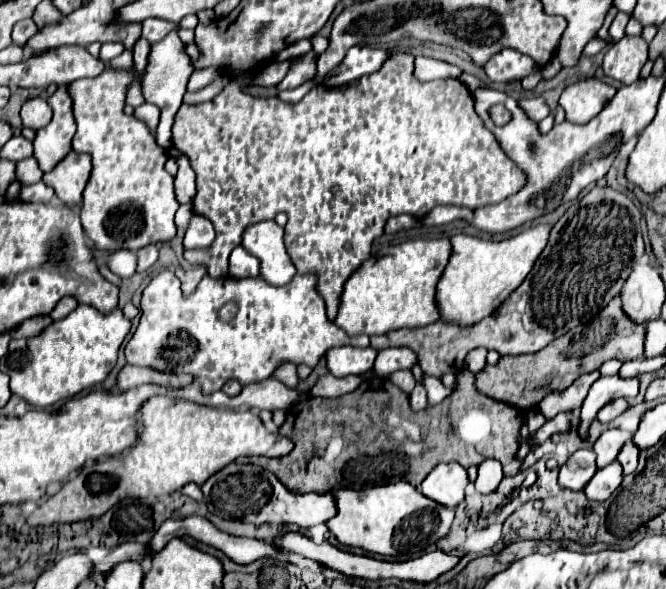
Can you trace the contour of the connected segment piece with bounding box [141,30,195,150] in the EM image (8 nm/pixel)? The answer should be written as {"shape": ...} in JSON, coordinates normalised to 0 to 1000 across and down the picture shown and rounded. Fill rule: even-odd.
{"shape":[[[266,51],[254,54],[245,71],[227,78],[224,109],[221,109],[221,119],[218,119],[215,132],[212,132],[212,139],[215,139],[215,163],[218,163],[218,170],[239,180],[240,202],[233,236],[236,244],[242,251],[248,251],[248,255],[254,255],[258,250],[257,211],[260,211],[263,190],[272,180],[272,170],[275,170],[275,160],[278,160],[278,146],[281,146],[281,136],[290,126],[290,119],[293,115],[287,109],[287,98],[278,88],[278,75],[272,71]]]}

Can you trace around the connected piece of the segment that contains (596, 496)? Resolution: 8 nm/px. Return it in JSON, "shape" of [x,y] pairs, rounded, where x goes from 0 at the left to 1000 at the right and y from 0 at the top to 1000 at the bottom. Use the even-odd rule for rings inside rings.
{"shape":[[[926,784],[914,788],[911,795],[902,795],[893,801],[893,808],[884,815],[884,822],[875,829],[878,842],[884,849],[896,849],[896,852],[905,852],[911,849],[932,822],[932,795]]]}

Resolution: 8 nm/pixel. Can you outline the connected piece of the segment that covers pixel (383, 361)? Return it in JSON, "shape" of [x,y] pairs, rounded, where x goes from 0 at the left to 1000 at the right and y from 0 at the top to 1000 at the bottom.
{"shape":[[[578,591],[569,594],[563,611],[563,632],[569,638],[584,638],[596,628],[614,628],[626,615],[623,598],[617,591]]]}

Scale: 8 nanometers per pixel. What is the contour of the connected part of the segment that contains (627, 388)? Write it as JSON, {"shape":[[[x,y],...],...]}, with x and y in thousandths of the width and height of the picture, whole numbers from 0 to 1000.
{"shape":[[[929,638],[899,642],[899,645],[887,655],[887,662],[884,662],[878,683],[875,683],[872,713],[869,713],[869,727],[866,727],[869,740],[872,740],[872,744],[881,744],[887,716],[893,713],[896,699],[899,699],[911,683],[917,683],[917,679],[923,679],[923,676],[932,676],[932,672],[935,672],[935,676],[947,676],[947,672],[953,672],[956,666],[959,666],[959,645],[956,645],[956,642],[947,642],[947,645],[935,645],[935,642],[929,642]]]}

